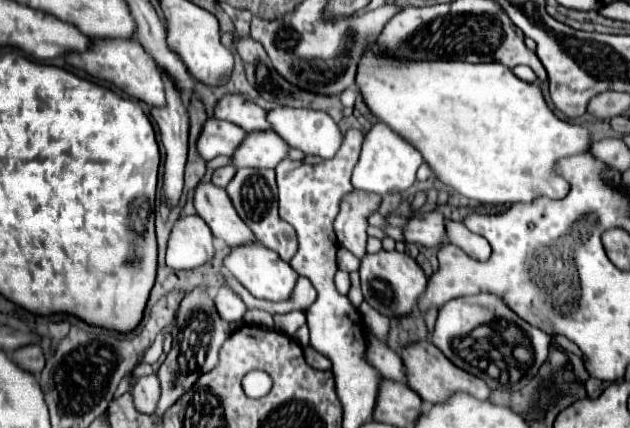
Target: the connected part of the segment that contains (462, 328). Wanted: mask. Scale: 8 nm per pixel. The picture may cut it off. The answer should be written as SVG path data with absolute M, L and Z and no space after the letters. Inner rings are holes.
M474 294L446 302L440 308L432 344L458 368L484 378L496 392L522 390L548 358L550 336L522 320L496 294ZM520 348L520 352L516 352Z

